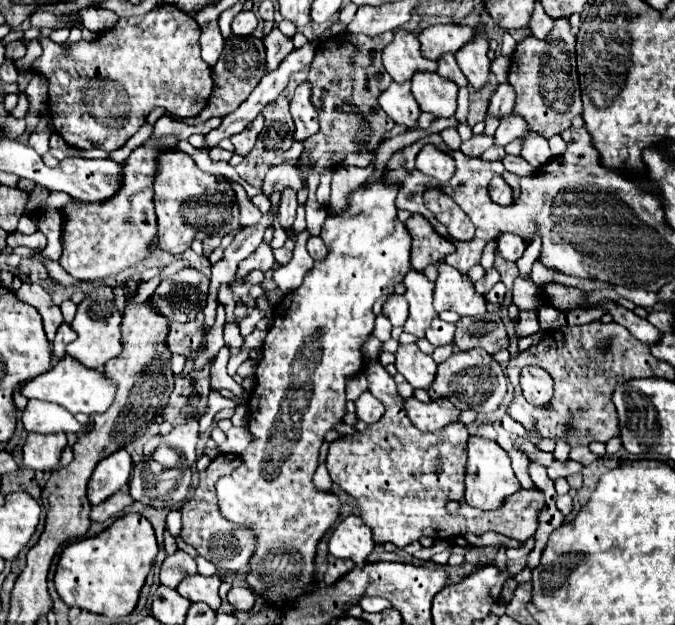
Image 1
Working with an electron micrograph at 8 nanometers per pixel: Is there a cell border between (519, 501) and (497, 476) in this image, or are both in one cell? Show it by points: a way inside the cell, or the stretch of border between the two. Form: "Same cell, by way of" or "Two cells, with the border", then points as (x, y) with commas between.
Two cells, with the border (471, 436), (467, 437), (465, 501), (477, 509), (496, 509), (507, 497), (512, 496), (515, 491), (521, 488)

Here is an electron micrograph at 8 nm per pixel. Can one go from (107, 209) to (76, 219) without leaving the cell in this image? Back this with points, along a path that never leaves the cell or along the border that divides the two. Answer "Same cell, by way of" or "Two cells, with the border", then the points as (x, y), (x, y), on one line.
Same cell, by way of (90, 208)

